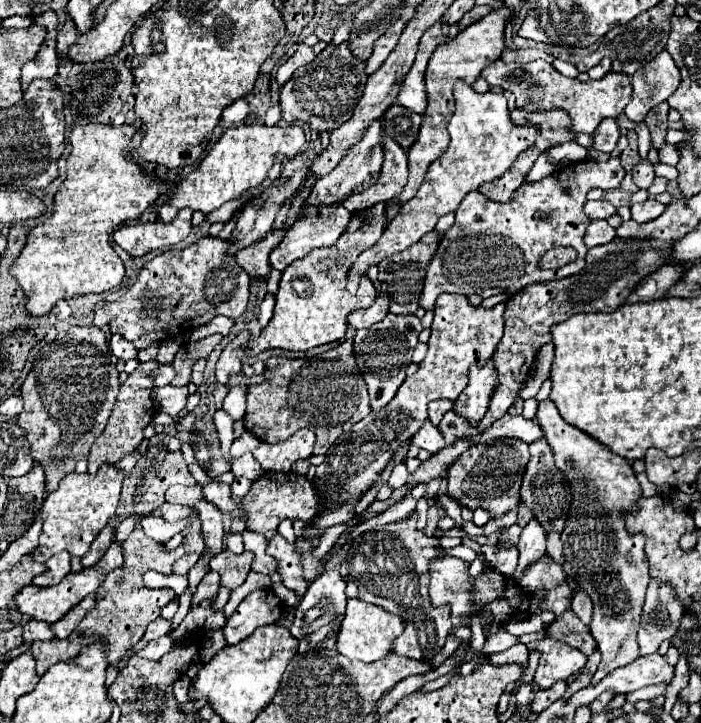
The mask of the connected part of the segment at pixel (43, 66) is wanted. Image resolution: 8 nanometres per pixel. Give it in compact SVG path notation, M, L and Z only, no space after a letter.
M45 11L45 15L39 15L37 19L33 19L37 25L45 25L47 27L47 37L37 53L35 59L27 61L21 69L21 87L27 89L29 83L33 79L51 79L57 75L57 67L59 67L59 57L57 57L57 27L59 27L59 19L53 11Z

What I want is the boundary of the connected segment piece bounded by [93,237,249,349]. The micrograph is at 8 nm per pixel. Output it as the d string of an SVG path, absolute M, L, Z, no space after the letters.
M205 237L181 251L157 255L141 269L137 283L123 297L95 311L93 325L107 325L111 333L129 339L137 349L147 349L153 341L179 337L189 329L209 323L217 315L237 319L249 303L249 277L237 267L235 257L225 253L227 249L227 241Z

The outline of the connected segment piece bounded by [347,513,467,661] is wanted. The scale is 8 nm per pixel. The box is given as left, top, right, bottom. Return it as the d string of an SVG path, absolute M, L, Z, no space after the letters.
M417 513L397 523L381 525L369 533L351 541L347 555L361 555L361 583L357 579L347 581L347 597L373 603L399 615L405 623L403 635L397 639L397 655L409 659L431 661L445 645L445 639L455 627L465 627L465 619L453 619L449 607L433 607L429 599L429 563L431 559L445 557L439 547L439 539L425 537L415 529Z

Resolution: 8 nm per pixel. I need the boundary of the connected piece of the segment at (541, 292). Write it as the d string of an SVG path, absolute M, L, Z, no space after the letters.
M615 239L607 245L599 245L589 249L587 253L587 267L583 273L565 277L559 281L545 281L545 283L533 283L529 285L527 293L521 301L507 301L505 309L505 335L501 343L497 345L497 351L493 355L497 381L499 385L493 391L493 397L489 401L489 411L479 421L479 431L487 429L497 421L501 415L507 413L507 409L513 405L521 383L529 375L533 361L537 357L537 351L541 345L551 341L551 327L569 319L575 313L599 313L599 311L615 311L621 307L627 299L627 295L635 289L635 285L655 269L667 263L671 247L665 247L661 251L655 251L651 247L651 241L641 239Z

